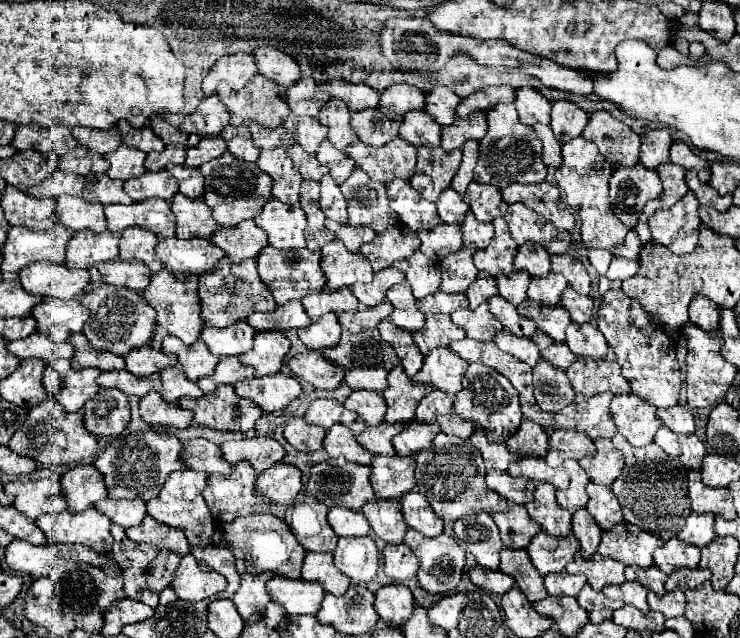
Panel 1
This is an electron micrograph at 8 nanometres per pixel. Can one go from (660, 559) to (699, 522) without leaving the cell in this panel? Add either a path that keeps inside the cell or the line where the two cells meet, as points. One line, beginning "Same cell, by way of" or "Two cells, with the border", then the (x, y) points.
Two cells, with the border (676, 538), (678, 538), (680, 541), (683, 541), (684, 543), (687, 543), (688, 545), (694, 545), (694, 547), (701, 548)

